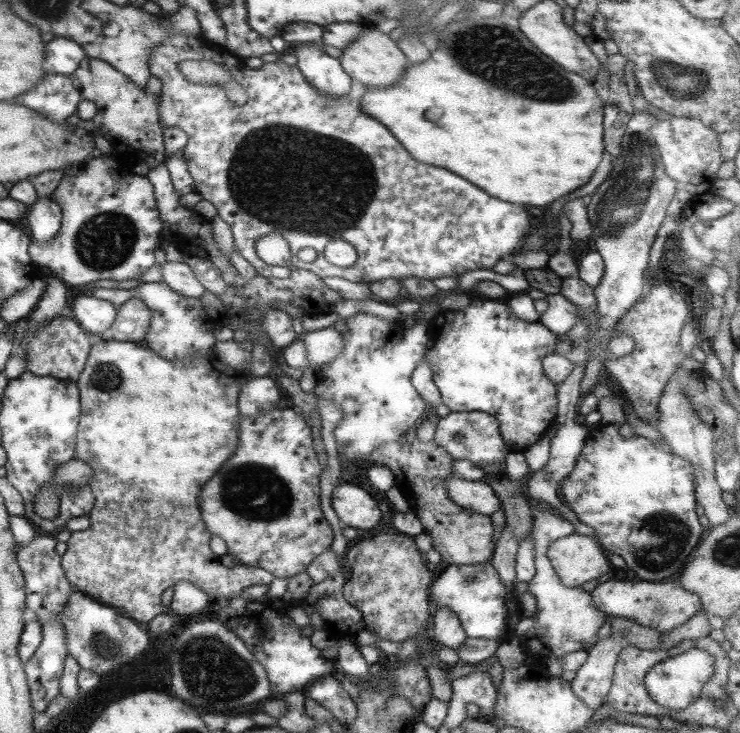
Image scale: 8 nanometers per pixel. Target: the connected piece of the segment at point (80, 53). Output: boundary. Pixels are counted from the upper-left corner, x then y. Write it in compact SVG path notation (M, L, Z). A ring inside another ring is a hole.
M55 36L45 44L45 66L55 74L69 76L85 57L83 48L70 38Z

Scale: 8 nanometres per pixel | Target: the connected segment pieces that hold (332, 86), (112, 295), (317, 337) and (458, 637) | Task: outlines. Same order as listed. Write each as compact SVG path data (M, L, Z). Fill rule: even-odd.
M320 40L302 44L295 50L296 67L309 85L329 97L347 95L351 78L341 68L339 59L324 54Z
M163 281L142 282L137 287L130 289L97 288L93 290L93 296L99 300L111 302L115 310L127 302L129 298L139 298L144 302L149 310L149 328L142 338L155 354L167 360L175 358L197 357L212 352L215 340L211 334L214 321L207 317L198 298L189 298L177 294L171 290Z
M332 322L313 332L306 332L298 337L305 343L305 351L307 351L307 366L301 366L299 371L305 369L315 369L321 364L331 362L341 349L343 348L343 339L338 331L335 331Z
M445 606L437 607L432 616L431 624L433 641L452 650L457 650L465 640L465 631L461 628L459 619Z

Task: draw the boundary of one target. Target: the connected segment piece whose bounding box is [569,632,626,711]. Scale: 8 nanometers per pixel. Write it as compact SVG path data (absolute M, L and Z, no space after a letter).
M610 632L607 638L599 639L586 653L585 662L576 670L575 678L569 683L573 694L589 710L594 711L605 703L612 684L614 666L625 642L625 635L621 632Z

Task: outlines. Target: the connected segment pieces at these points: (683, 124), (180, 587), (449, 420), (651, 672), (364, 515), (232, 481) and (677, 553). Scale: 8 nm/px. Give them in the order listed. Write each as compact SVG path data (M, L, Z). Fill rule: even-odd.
M670 115L666 120L658 120L651 125L651 136L657 144L665 174L679 185L715 180L715 173L722 163L718 133L701 124L701 121Z
M179 581L173 585L170 604L165 608L168 614L195 618L211 598L199 588L187 581Z
M449 412L444 418L438 418L433 441L441 446L446 454L455 461L467 460L484 473L503 472L508 451L498 431L498 423L493 416L485 412Z
M691 648L679 656L667 657L654 664L645 674L643 685L653 702L667 709L684 709L698 698L701 689L705 682L710 680L711 675L713 675L713 656L709 656L705 650Z
M353 484L336 486L330 496L331 506L343 527L372 529L382 519L377 502L365 490Z
M277 408L271 413L243 418L240 422L239 430L237 430L237 448L235 448L235 454L227 462L223 462L221 470L217 470L217 474L213 474L213 478L209 478L207 486L203 486L201 488L201 494L199 494L199 508L201 508L201 514L203 514L202 520L206 530L211 535L217 535L221 540L225 541L227 554L231 555L233 560L236 561L237 566L259 567L271 573L275 578L288 579L295 576L295 574L305 573L307 565L309 565L315 556L321 554L325 548L330 548L330 544L333 542L333 532L329 524L325 521L321 509L319 509L319 485L317 484L319 484L319 474L321 474L322 467L318 464L311 445L313 442L311 441L312 437L309 424L294 408Z
M599 425L598 428L593 430L587 430L587 436L585 442L583 442L583 448L581 454L575 462L575 467L563 480L560 482L561 496L563 501L569 508L577 520L584 525L587 525L595 530L595 540L598 545L603 548L606 554L617 554L621 556L625 562L626 568L629 568L631 572L636 574L636 578L647 582L657 582L671 576L671 574L679 574L686 562L693 554L694 548L697 543L703 538L704 530L697 522L697 515L693 511L695 508L695 478L693 473L695 470L686 461L679 459L676 455L671 453L670 447L667 442L662 444L659 441L652 441L642 436L633 435L630 437L620 436L618 427L615 425Z

